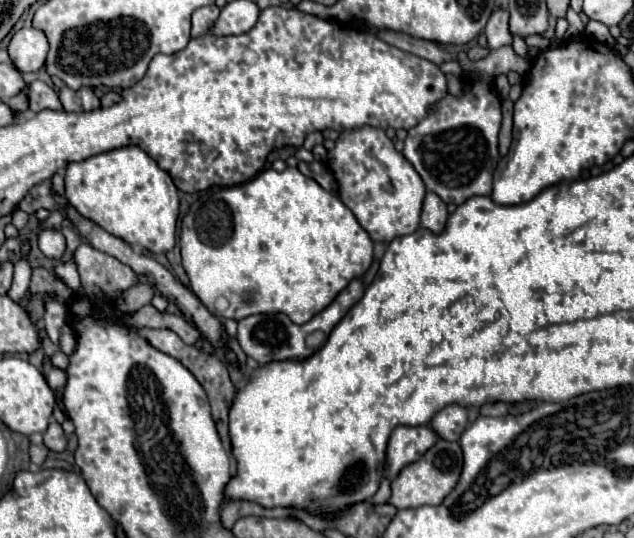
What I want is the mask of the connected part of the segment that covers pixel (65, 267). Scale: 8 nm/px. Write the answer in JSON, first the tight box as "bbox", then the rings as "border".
{"bbox":[58,260,78,290],"border":[[[66,260],[66,262],[62,264],[62,270],[60,270],[58,274],[60,274],[60,278],[64,280],[64,284],[66,284],[68,288],[72,288],[72,290],[78,290],[78,272],[76,272],[76,266],[74,266],[74,262]]]}

